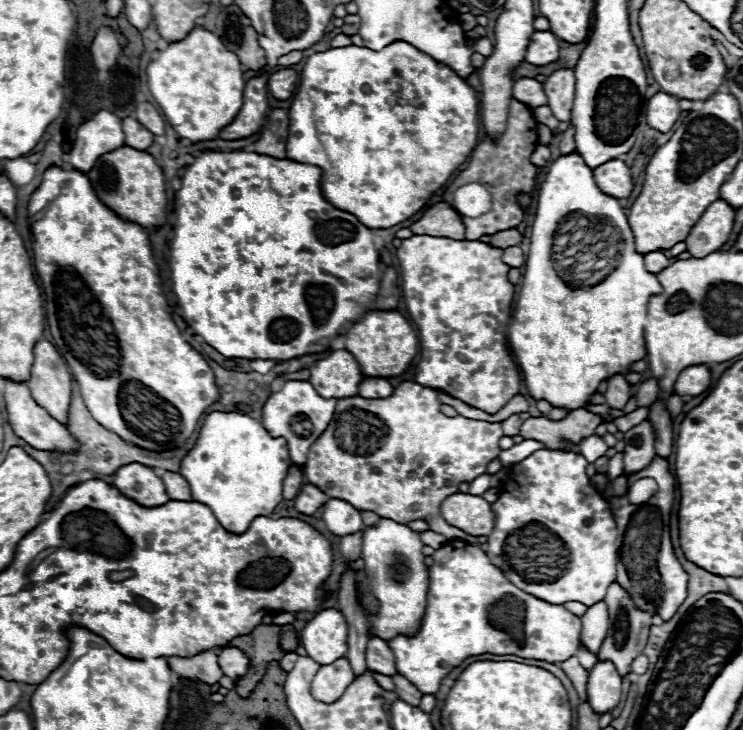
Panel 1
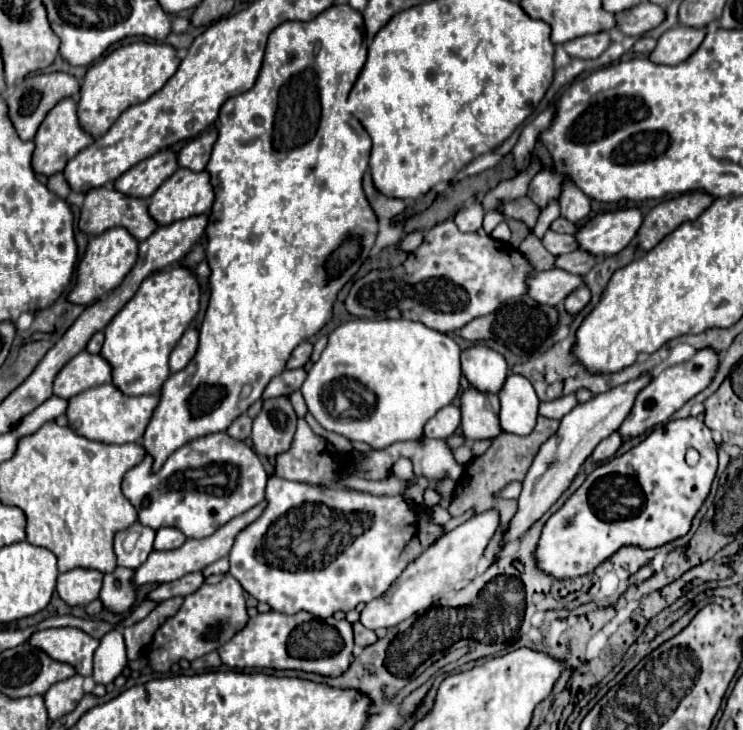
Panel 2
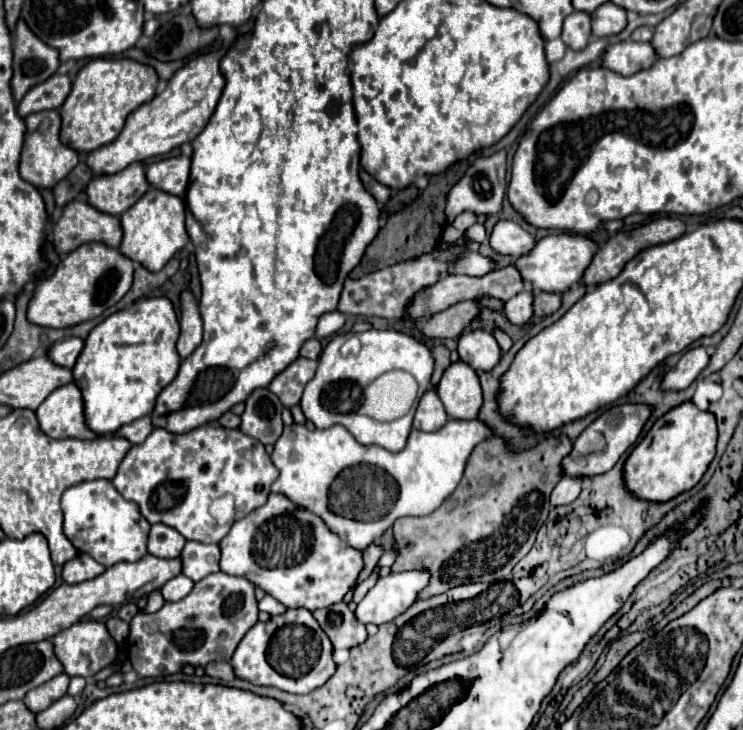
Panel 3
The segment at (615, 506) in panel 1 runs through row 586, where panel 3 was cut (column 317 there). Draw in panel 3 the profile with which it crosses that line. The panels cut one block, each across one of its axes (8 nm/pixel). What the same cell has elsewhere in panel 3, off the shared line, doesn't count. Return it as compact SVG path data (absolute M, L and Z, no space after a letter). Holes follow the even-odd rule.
M304 608L286 610L280 616L272 616L268 622L254 624L238 644L230 664L234 668L234 674L242 680L258 686L280 688L294 694L308 694L316 690L336 670L328 636ZM272 654L276 654L278 658L274 658L274 664Z

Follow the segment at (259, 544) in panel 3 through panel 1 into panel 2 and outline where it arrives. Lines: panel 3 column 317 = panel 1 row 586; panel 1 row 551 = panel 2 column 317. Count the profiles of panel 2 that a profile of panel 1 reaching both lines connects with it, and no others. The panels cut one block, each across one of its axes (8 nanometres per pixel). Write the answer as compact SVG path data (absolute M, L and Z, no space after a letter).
M270 476L266 500L268 506L264 514L236 536L232 548L232 576L258 602L266 602L272 610L286 616L304 610L318 618L330 618L338 610L350 612L360 602L366 604L382 596L404 568L428 550L444 532L444 526L434 522L428 510L412 508L402 494L374 496L370 492L316 488Z

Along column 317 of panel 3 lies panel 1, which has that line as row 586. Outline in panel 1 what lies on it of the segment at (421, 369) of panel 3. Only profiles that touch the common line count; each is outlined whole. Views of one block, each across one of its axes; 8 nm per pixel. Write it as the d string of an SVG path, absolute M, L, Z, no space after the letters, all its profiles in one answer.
M380 518L376 528L364 528L362 538L362 572L368 576L368 584L372 594L380 600L378 616L372 618L372 626L376 636L382 640L392 640L396 634L414 634L420 626L424 608L426 608L426 592L428 592L428 570L424 566L422 542L418 532L410 530L404 524L396 524L394 520Z

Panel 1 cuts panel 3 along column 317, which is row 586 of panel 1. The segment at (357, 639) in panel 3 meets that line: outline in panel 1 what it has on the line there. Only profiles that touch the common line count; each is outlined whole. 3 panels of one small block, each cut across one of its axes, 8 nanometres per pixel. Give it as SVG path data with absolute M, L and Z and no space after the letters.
M612 582L604 602L608 606L608 614L610 614L610 628L608 628L608 636L598 652L598 660L610 660L612 664L616 664L616 672L620 672L620 678L624 678L626 674L630 674L630 664L636 656L642 654L646 640L648 640L648 632L650 632L650 614L648 612L640 612L634 608L630 596L620 588L620 584Z

